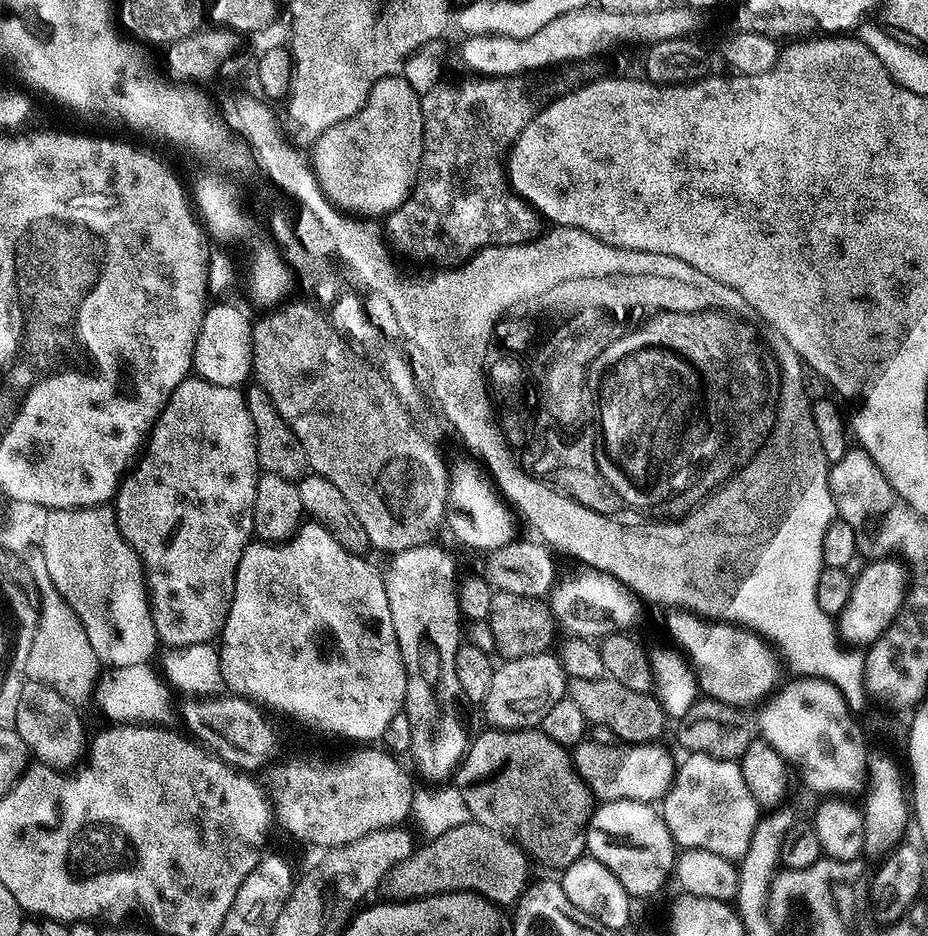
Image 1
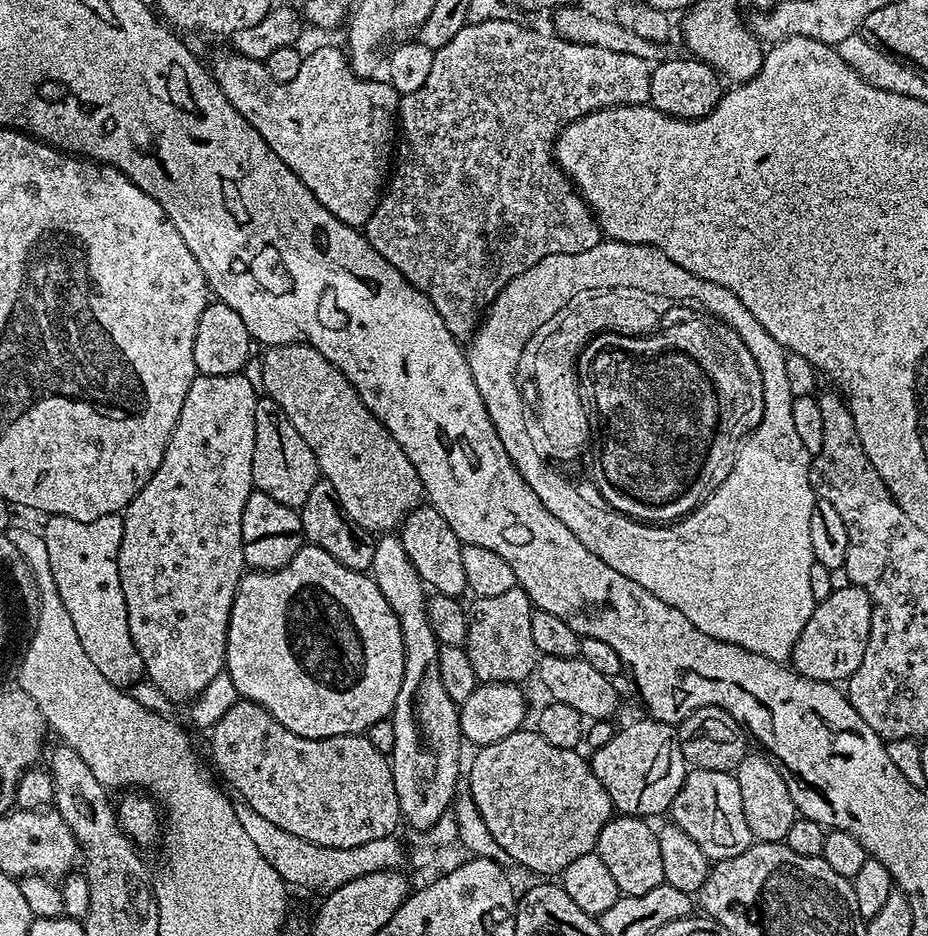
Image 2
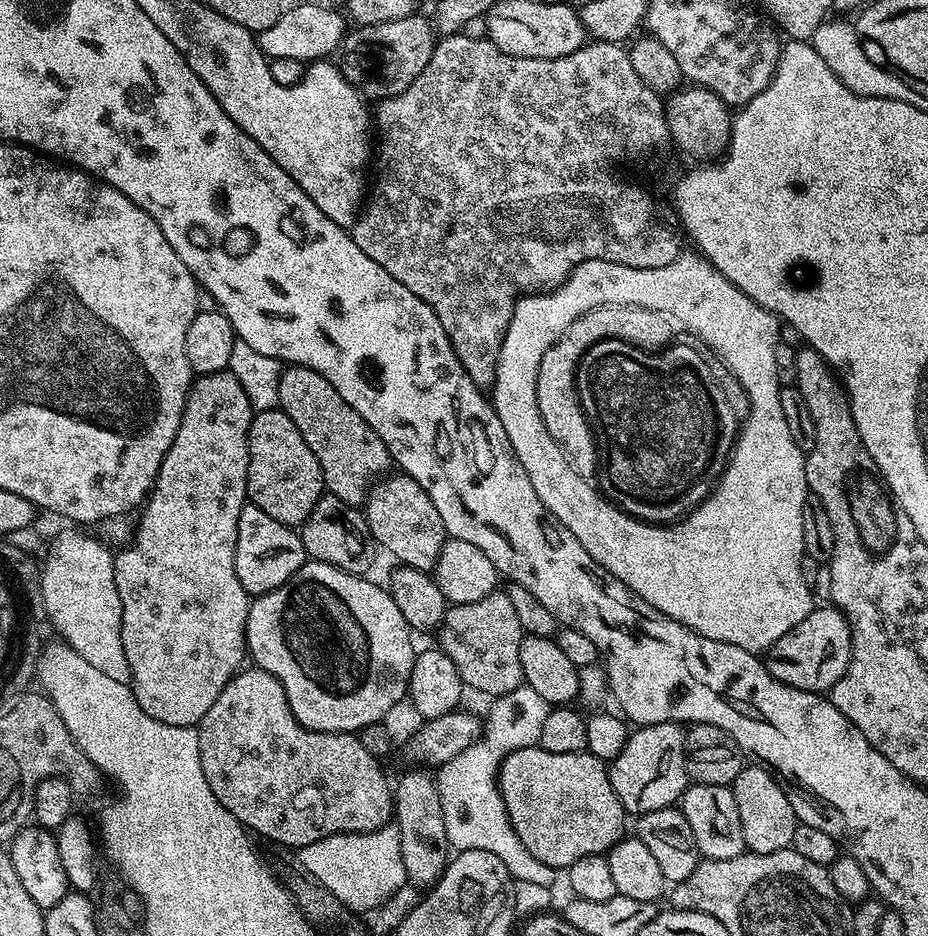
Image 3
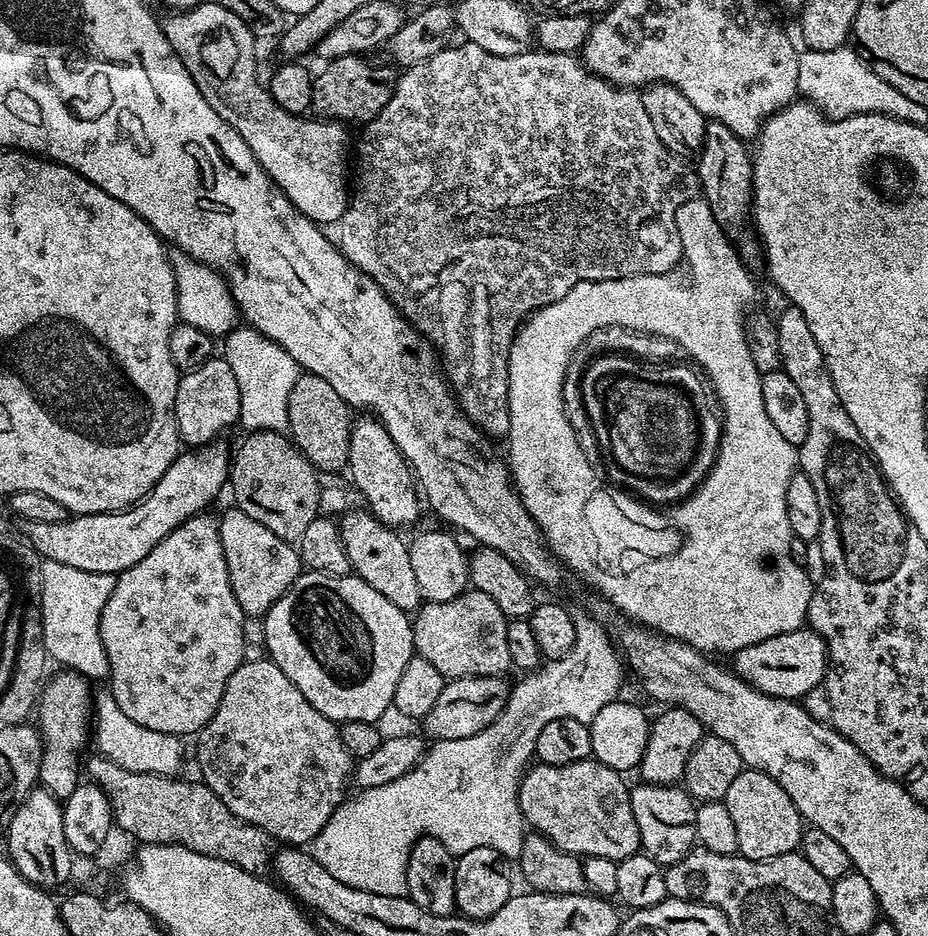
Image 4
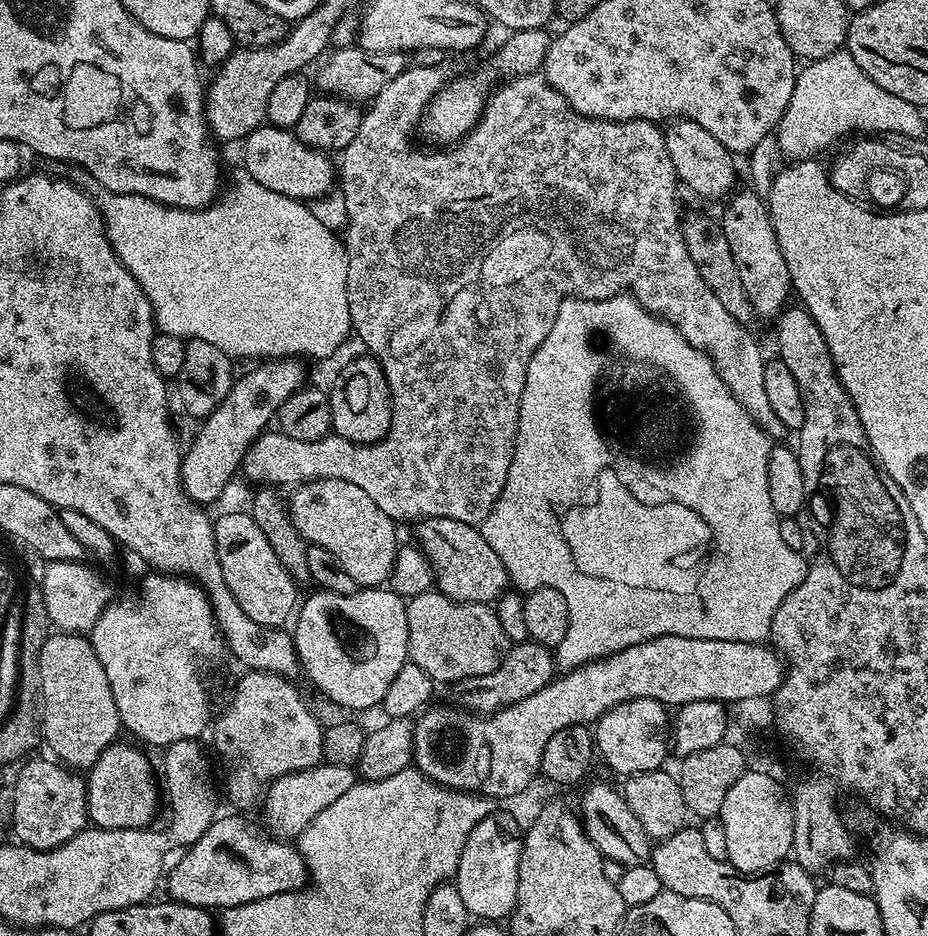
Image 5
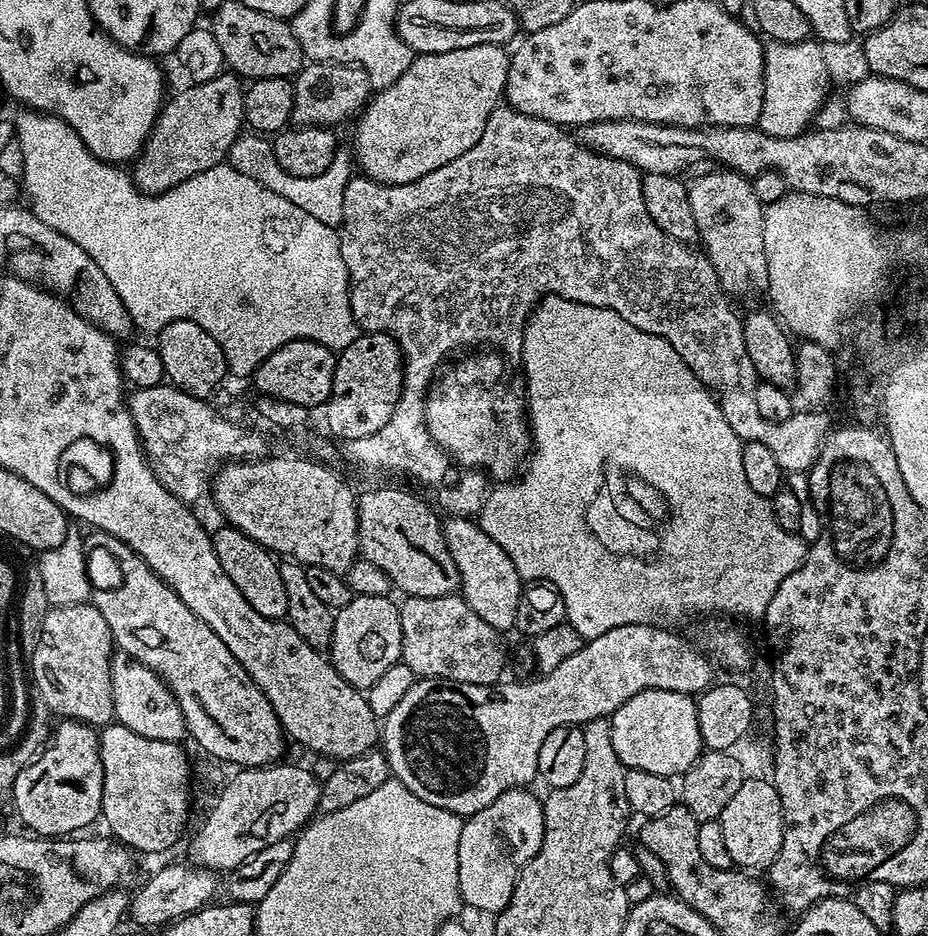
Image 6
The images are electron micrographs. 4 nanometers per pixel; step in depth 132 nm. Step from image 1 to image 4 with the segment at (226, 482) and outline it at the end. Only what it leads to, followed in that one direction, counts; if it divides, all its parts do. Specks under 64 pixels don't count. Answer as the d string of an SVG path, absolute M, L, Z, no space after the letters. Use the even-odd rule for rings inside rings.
M223 358L202 362L194 370L180 377L176 395L176 429L185 445L199 446L213 443L228 427L240 419L240 402L237 379ZM212 514L192 516L182 522L142 562L119 573L100 615L100 641L106 646L106 658L110 662L110 691L114 702L122 706L126 718L138 722L138 726L146 726L146 730L158 730L158 734L195 737L214 718L230 674L246 659L246 617L230 586L219 519L208 515Z

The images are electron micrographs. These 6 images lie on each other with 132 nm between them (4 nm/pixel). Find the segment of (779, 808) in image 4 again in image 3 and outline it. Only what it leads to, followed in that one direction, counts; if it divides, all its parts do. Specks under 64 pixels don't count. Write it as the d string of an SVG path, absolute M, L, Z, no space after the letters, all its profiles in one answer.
M745 766L730 787L734 802L738 802L738 818L742 821L742 838L747 851L774 854L783 848L792 847L794 830L798 823L794 806L790 806L790 798L786 798L782 786L767 768Z

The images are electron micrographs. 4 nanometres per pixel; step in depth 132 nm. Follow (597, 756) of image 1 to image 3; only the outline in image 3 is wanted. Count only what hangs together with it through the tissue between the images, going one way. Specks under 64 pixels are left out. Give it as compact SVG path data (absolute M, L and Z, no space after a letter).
M675 722L667 724L646 724L637 727L622 746L622 754L615 756L608 764L610 786L618 794L625 813L633 817L650 810L673 807L683 797L688 787L688 771L684 765L685 729Z

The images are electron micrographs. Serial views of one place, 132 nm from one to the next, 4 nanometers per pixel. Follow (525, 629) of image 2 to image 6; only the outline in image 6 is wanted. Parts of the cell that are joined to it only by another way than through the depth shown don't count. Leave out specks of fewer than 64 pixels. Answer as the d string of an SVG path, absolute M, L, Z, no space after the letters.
M459 594L438 598L404 596L399 601L402 626L402 663L418 678L453 680L463 684L501 683L504 672L505 637L490 622L482 622Z

